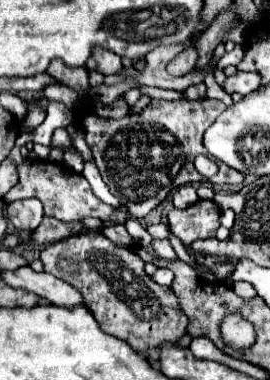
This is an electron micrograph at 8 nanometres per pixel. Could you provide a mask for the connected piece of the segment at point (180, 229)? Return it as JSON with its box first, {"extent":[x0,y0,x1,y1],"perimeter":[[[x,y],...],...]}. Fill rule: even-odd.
{"extent":[167,200,221,246],"perimeter":[[[197,200],[193,206],[167,212],[171,232],[185,244],[191,246],[195,240],[213,238],[219,228],[221,208],[213,200]]]}

